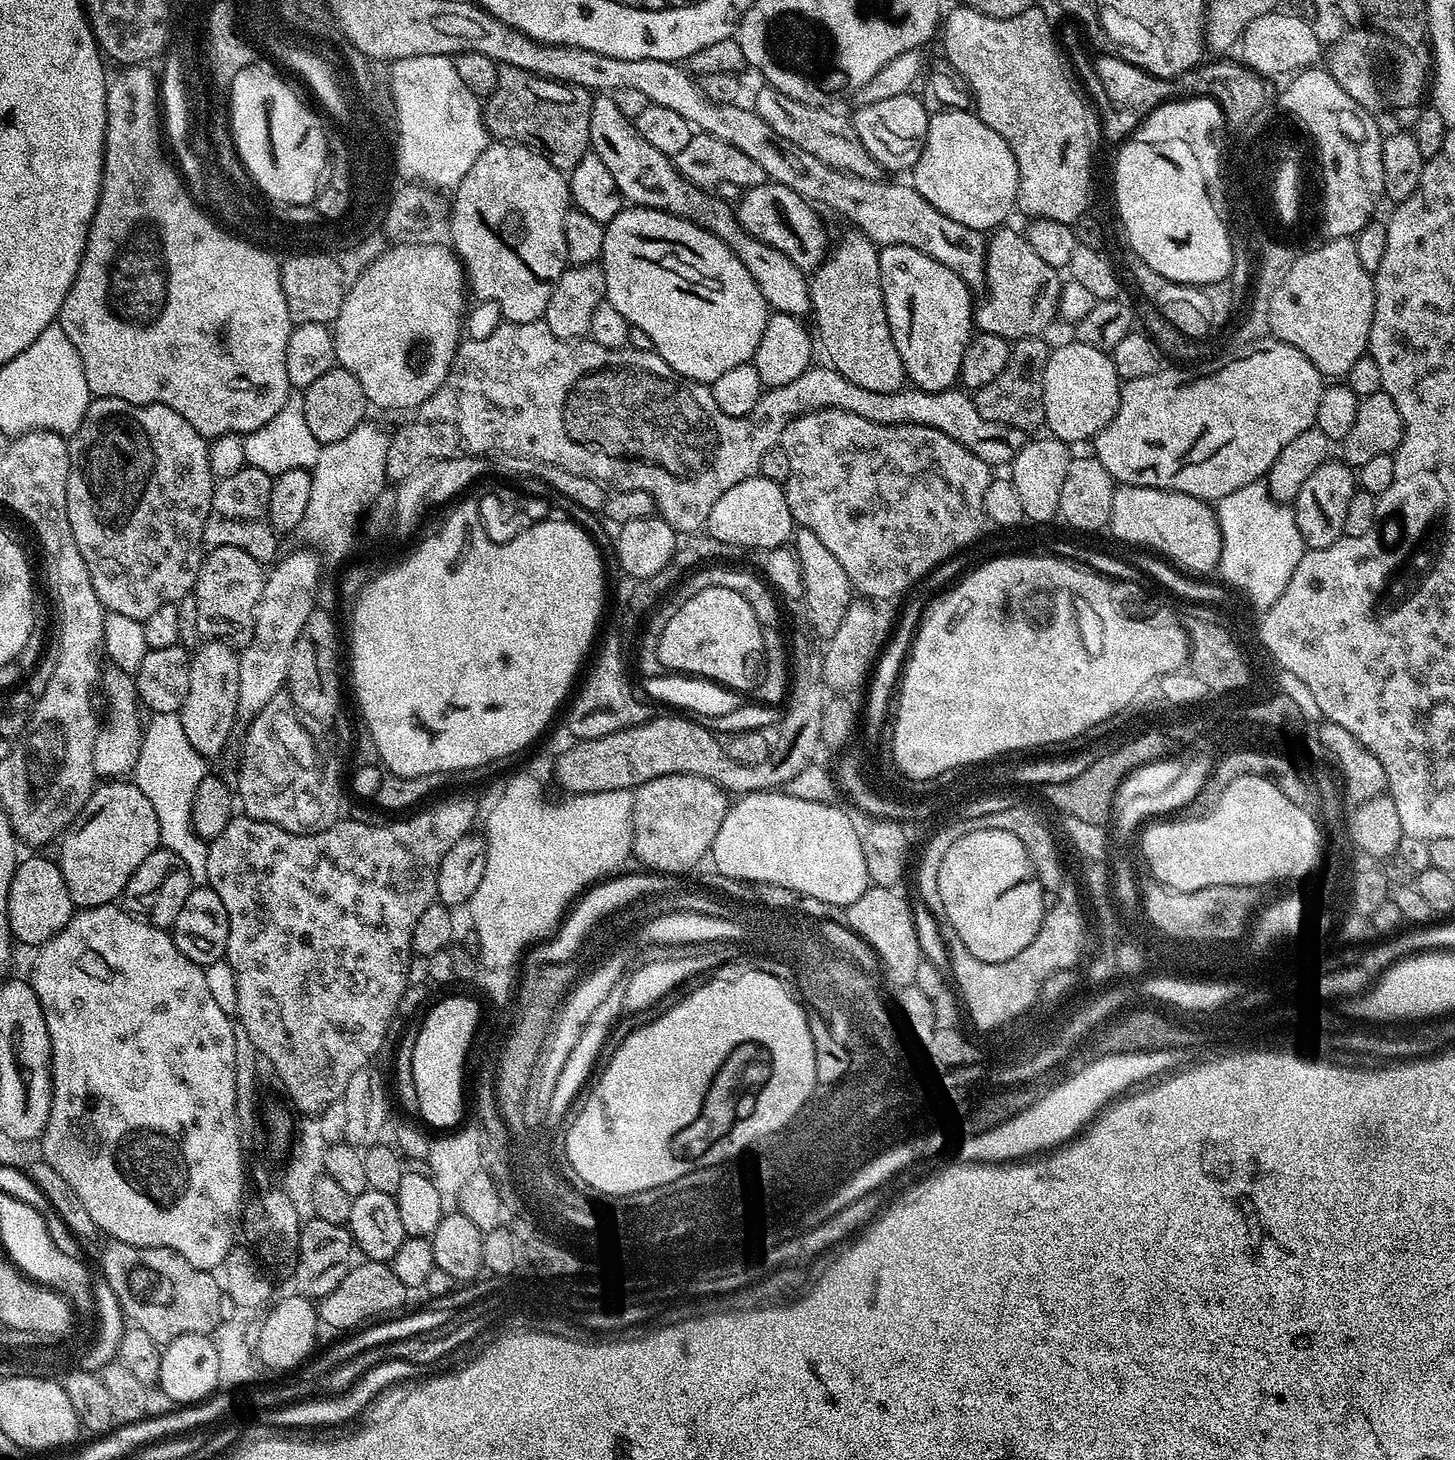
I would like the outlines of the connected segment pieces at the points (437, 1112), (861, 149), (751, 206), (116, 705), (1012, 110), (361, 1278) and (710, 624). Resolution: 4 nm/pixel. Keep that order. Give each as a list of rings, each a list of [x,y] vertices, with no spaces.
[[[448,996],[426,1012],[424,1021],[416,1028],[412,1055],[414,1090],[420,1107],[418,1116],[432,1128],[452,1130],[465,1119],[464,1063],[470,1059],[472,1040],[482,1024],[480,1008],[468,996]]]
[[[764,86],[764,89],[756,96],[756,104],[754,103],[754,110],[762,118],[762,122],[767,122],[774,131],[782,134],[782,138],[794,142],[794,146],[802,146],[802,150],[826,162],[826,166],[849,172],[858,178],[877,179],[876,159],[868,153],[866,146],[862,146],[851,119],[847,115],[839,116],[828,108],[831,107],[803,104],[797,100],[791,100],[789,96],[771,86]]]
[[[771,182],[747,189],[741,196],[736,213],[740,224],[751,236],[774,246],[774,250],[782,250],[794,266],[805,270],[819,268],[830,251],[830,239],[816,213],[819,211],[809,201],[794,194],[794,190]]]
[[[112,666],[110,670],[105,669],[101,675],[101,687],[104,688],[106,700],[108,702],[108,720],[104,724],[104,729],[96,735],[95,748],[92,751],[92,765],[95,768],[97,777],[114,780],[122,778],[126,773],[128,775],[135,769],[138,760],[138,750],[141,749],[141,738],[143,736],[142,720],[136,716],[136,708],[138,709],[138,697],[136,695],[136,681],[127,672]]]
[[[959,6],[953,8],[953,12],[949,16],[947,13],[946,23],[942,28],[945,52],[943,52],[943,55],[948,63],[954,66],[954,70],[958,70],[958,74],[962,74],[962,78],[966,78],[968,89],[972,92],[975,115],[979,116],[982,122],[986,122],[986,126],[990,126],[990,130],[994,130],[994,134],[998,134],[1003,138],[1006,146],[1010,146],[1010,150],[1018,162],[1016,208],[1019,211],[1024,211],[1028,218],[1032,220],[1053,220],[1054,222],[1074,225],[1076,220],[1084,213],[1087,213],[1090,208],[1088,207],[1088,191],[1092,188],[1092,128],[1094,132],[1094,116],[1092,112],[1091,114],[1088,113],[1090,104],[1086,99],[1085,89],[1082,87],[1077,71],[1070,63],[1064,48],[1061,47],[1061,41],[1058,39],[1057,33],[1055,31],[1052,33],[1052,24],[1048,21],[1047,14],[1043,12],[1043,7],[1040,6],[1028,8],[1022,14],[1010,18],[994,18],[973,8],[961,8]]]
[[[369,1259],[363,1263],[353,1266],[346,1278],[338,1282],[338,1287],[318,1301],[318,1320],[323,1327],[325,1324],[336,1332],[344,1332],[340,1334],[352,1334],[385,1318],[395,1317],[407,1302],[410,1290],[398,1282],[398,1274],[394,1274],[391,1263]]]
[[[729,588],[698,590],[690,602],[682,602],[682,610],[666,622],[658,642],[658,658],[669,673],[687,674],[715,680],[727,688],[747,693],[761,681],[765,667],[763,636],[756,609]]]

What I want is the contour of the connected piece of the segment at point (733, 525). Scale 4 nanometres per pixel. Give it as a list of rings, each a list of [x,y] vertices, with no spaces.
[[[759,474],[751,476],[746,482],[738,482],[738,486],[730,486],[730,490],[714,502],[714,510],[710,510],[708,515],[706,532],[718,538],[718,542],[743,548],[779,548],[787,545],[794,536],[794,521],[790,506],[786,506],[783,487]]]

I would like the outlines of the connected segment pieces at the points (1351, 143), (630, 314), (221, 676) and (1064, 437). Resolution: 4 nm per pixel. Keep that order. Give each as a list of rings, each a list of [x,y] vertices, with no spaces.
[[[1323,67],[1297,71],[1289,80],[1292,81],[1279,93],[1279,107],[1289,116],[1295,111],[1300,112],[1311,125],[1312,132],[1319,136],[1323,148],[1328,177],[1327,231],[1324,236],[1333,240],[1343,236],[1355,237],[1377,215],[1376,207],[1384,196],[1384,136],[1380,124],[1376,116],[1368,120],[1368,116],[1333,84],[1334,78]]]
[[[628,206],[621,210],[616,217],[614,217],[604,229],[604,241],[602,242],[602,267],[606,274],[606,290],[604,291],[607,303],[614,306],[614,310],[618,310],[618,314],[622,314],[622,318],[626,318],[626,322],[636,331],[641,332],[646,339],[649,340],[651,351],[655,352],[656,355],[664,359],[676,371],[677,376],[684,376],[687,380],[697,380],[700,384],[707,384],[711,386],[718,378],[722,378],[722,374],[726,374],[726,370],[734,370],[734,366],[742,366],[743,364],[749,363],[755,357],[756,351],[758,350],[758,342],[762,342],[762,330],[766,330],[766,322],[770,315],[770,309],[766,298],[762,298],[762,290],[758,290],[758,286],[754,282],[754,278],[750,274],[750,270],[742,264],[742,258],[738,258],[738,254],[734,254],[734,250],[730,250],[730,246],[726,246],[726,242],[722,242],[722,238],[718,238],[714,234],[710,234],[710,230],[706,230],[702,226],[698,226],[692,220],[687,220],[681,216],[675,216],[669,212],[663,212],[657,208],[638,208],[635,206]]]
[[[209,639],[200,649],[192,652],[190,662],[190,690],[186,694],[186,702],[182,702],[179,710],[182,730],[186,730],[186,738],[190,738],[190,746],[198,750],[205,758],[216,756],[228,744],[232,736],[232,727],[238,724],[238,666],[240,658],[231,643],[223,640]]]
[[[1069,342],[1061,348],[1051,349],[1046,362],[1044,375],[1044,423],[1047,431],[1055,439],[1075,446],[1079,440],[1091,441],[1102,429],[1112,421],[1120,405],[1120,390],[1122,381],[1120,375],[1114,370],[1112,358],[1109,353],[1094,350],[1094,346]]]

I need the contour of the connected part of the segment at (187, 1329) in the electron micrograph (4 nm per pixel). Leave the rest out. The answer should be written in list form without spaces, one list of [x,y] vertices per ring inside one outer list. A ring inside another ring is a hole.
[[[109,1239],[100,1256],[102,1277],[118,1296],[125,1317],[163,1346],[182,1334],[210,1334],[221,1324],[222,1295],[213,1273],[196,1268],[169,1248],[139,1248]]]

